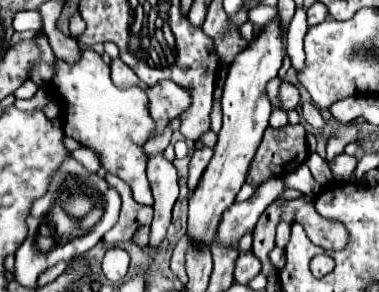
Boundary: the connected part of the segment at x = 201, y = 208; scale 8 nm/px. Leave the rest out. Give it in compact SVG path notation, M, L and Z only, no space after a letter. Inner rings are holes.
M274 18L264 26L262 36L256 36L228 68L222 94L222 130L218 134L214 158L210 160L210 168L206 168L206 176L202 176L202 184L190 196L188 240L192 246L210 246L210 242L218 232L224 210L230 208L230 204L234 204L238 190L246 182L250 160L260 146L262 134L268 126L268 118L272 112L266 94L266 84L272 78L276 78L282 66L282 58L284 58L284 30L280 28L278 18Z

